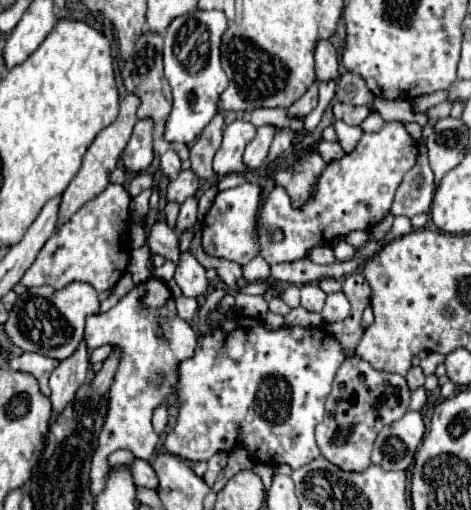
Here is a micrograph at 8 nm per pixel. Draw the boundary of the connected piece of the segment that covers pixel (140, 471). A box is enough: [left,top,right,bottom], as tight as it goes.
[131,460,159,488]

